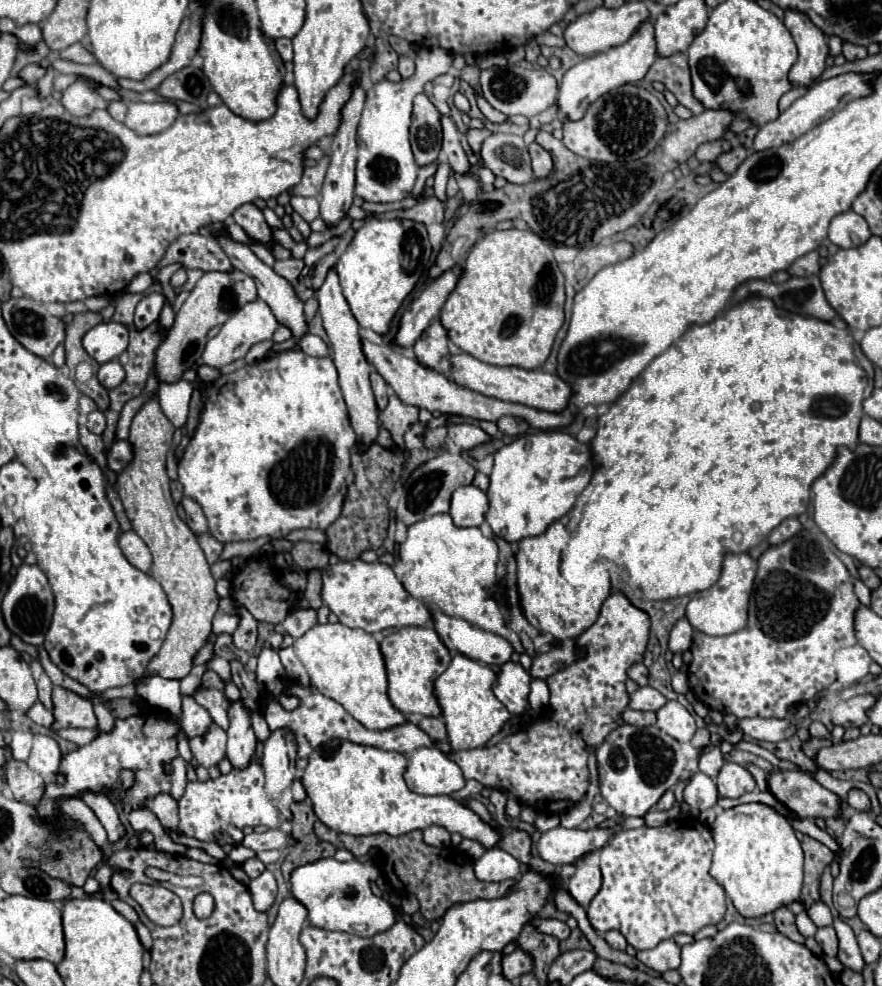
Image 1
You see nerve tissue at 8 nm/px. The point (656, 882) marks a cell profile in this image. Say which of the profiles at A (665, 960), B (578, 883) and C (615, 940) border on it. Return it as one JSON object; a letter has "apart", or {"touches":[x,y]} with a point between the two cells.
{"A":{"touches":[656,944]},"B":{"touches":[600,884]},"C":{"touches":[618,931]}}

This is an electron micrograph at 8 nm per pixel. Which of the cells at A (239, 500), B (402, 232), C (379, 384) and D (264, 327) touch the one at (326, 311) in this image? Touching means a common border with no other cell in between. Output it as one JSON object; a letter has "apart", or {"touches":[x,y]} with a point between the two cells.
{"A":{"touches":[344,398]},"B":{"touches":[350,310]},"C":{"touches":[372,391]},"D":"apart"}

